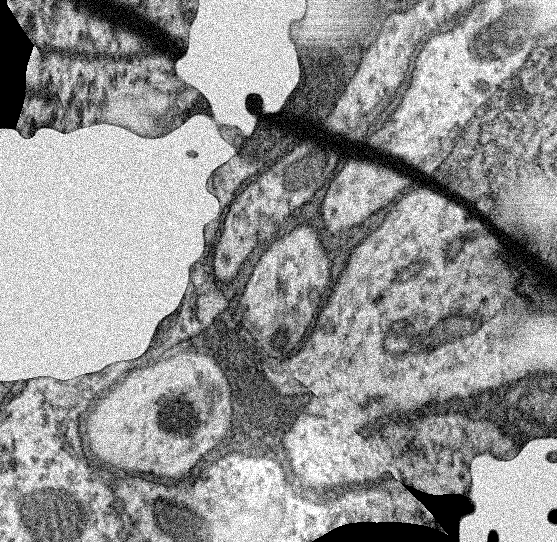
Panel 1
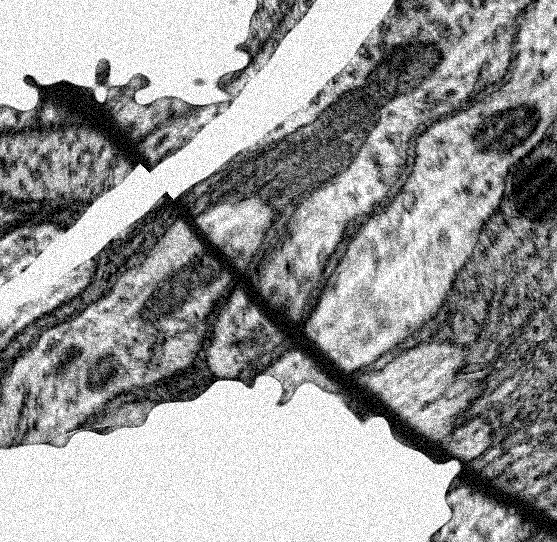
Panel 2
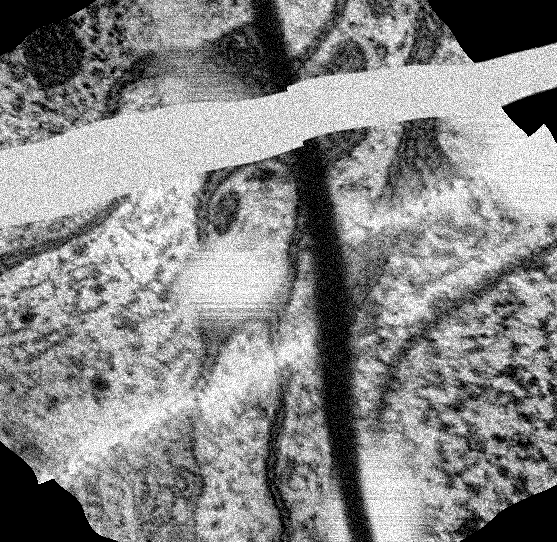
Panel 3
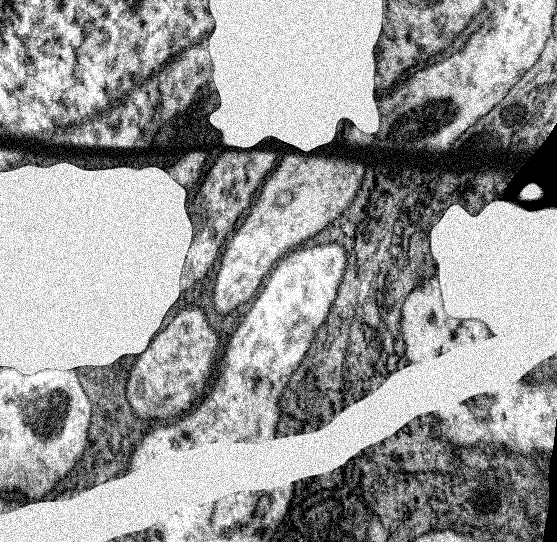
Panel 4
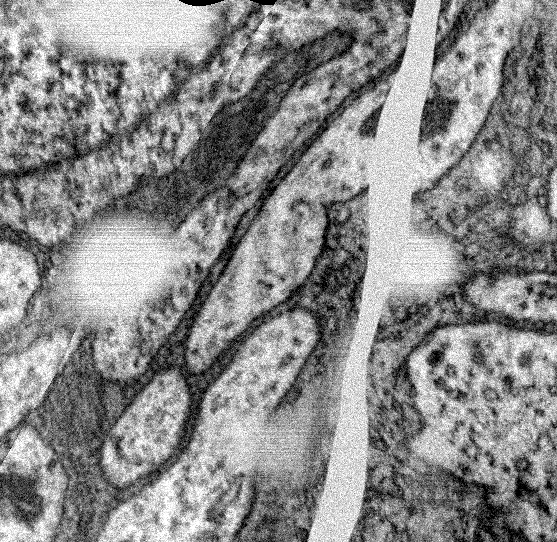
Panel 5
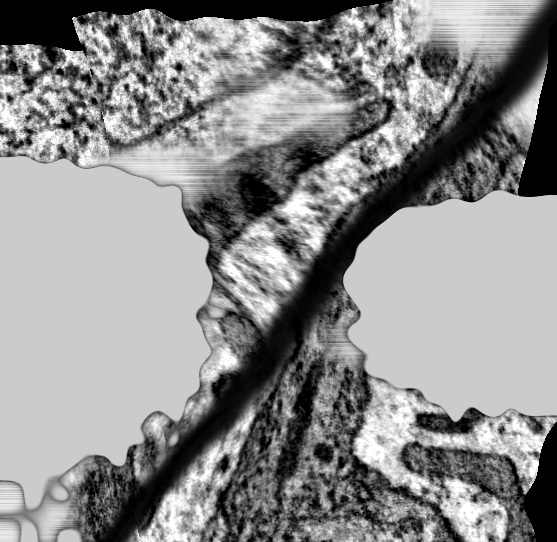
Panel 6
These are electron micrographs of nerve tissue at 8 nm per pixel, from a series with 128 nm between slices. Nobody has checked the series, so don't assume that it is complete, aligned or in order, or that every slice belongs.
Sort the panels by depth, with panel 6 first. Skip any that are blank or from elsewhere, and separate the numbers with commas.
6, 5, 4, 2, 1, 3

